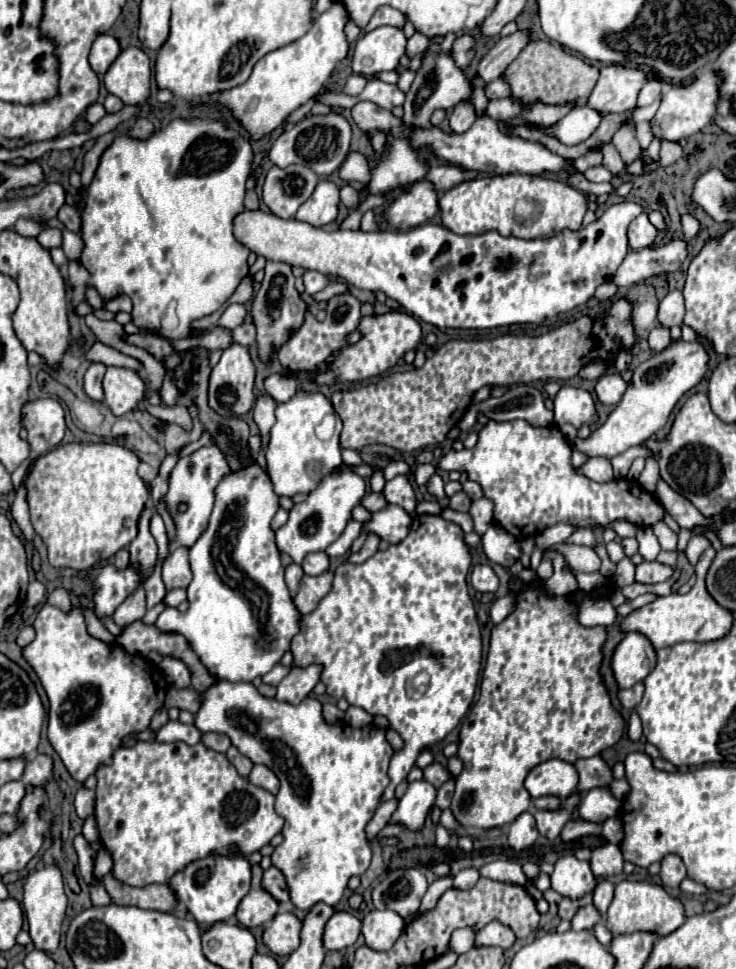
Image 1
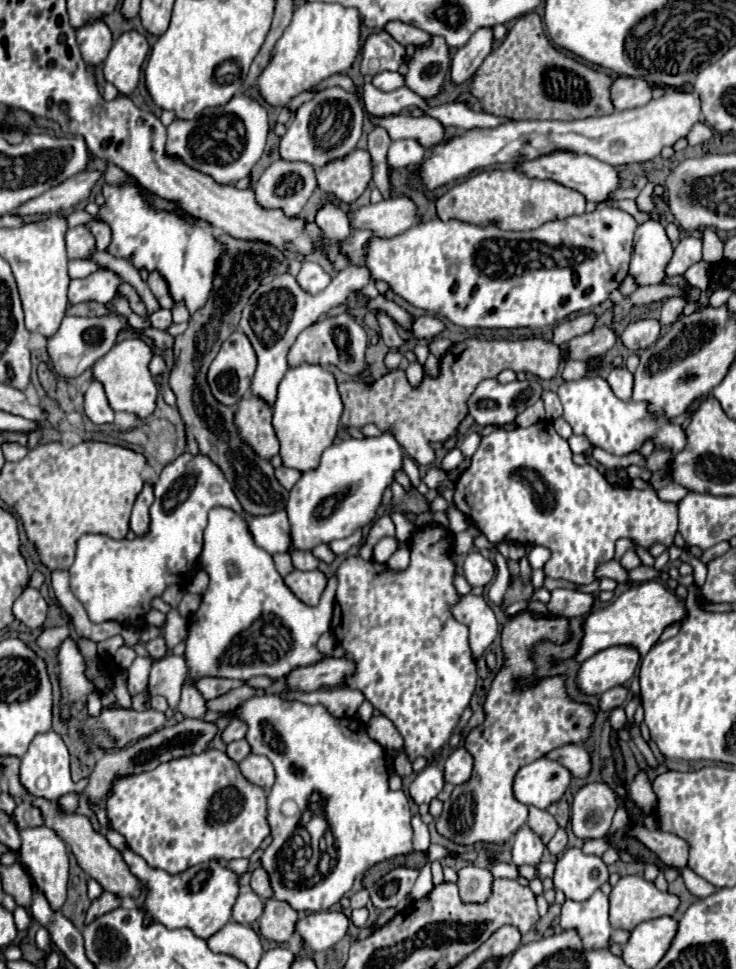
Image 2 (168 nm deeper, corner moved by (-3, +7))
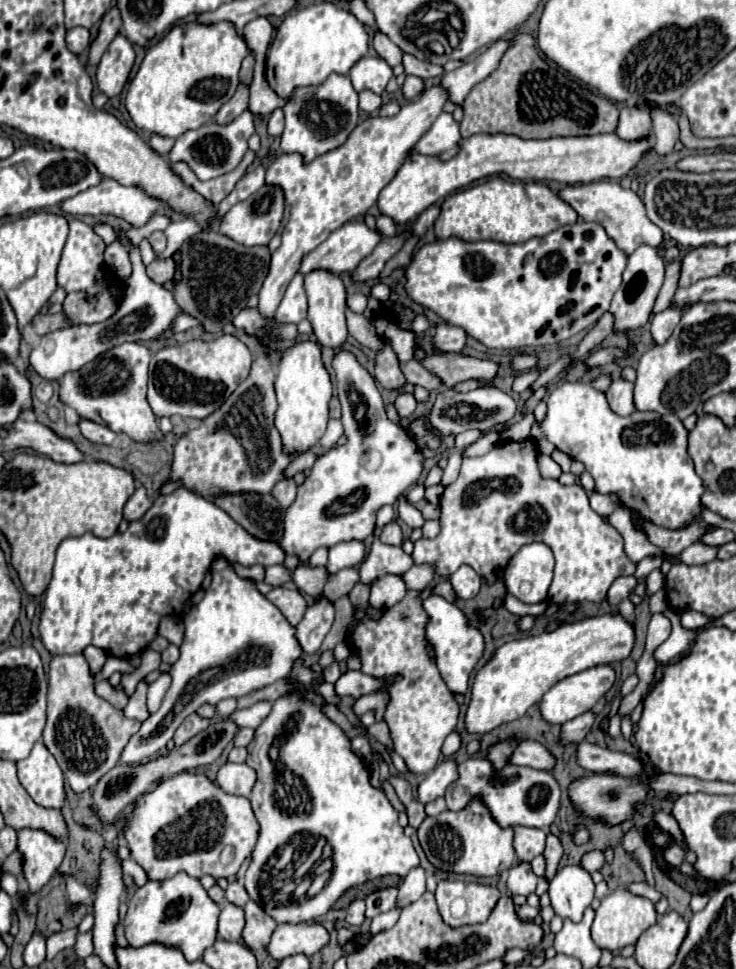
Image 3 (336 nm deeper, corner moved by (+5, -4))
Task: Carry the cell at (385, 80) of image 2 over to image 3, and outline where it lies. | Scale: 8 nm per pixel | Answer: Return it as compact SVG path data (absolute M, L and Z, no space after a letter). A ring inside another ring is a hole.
M362 91L360 93L360 109L362 111L366 111L366 113L374 113L374 111L378 111L380 109L380 105L382 105L382 99L376 95L376 93L372 93L372 91Z

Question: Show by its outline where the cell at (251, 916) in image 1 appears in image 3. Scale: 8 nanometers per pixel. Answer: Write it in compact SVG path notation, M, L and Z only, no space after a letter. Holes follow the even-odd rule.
M232 903L222 905L220 919L218 919L218 937L224 941L242 943L242 929L244 929L244 911Z

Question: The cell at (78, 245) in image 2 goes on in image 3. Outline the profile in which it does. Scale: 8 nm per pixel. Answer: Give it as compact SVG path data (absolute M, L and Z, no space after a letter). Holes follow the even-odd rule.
M82 221L70 223L70 235L64 245L62 259L58 263L58 275L56 275L58 287L66 291L66 299L62 301L62 311L68 317L70 325L92 325L110 319L122 301L124 285L118 277L112 277L110 283L104 265L104 247L106 243L90 225Z

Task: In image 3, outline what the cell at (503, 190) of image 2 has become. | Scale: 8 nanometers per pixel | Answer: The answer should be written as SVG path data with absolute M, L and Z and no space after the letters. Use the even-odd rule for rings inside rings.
M492 177L484 183L468 187L466 191L458 191L458 193L452 193L450 197L446 197L442 203L442 213L434 225L434 231L436 231L438 239L456 237L456 239L462 239L468 243L480 241L480 239L490 239L490 241L498 241L498 243L522 243L532 237L544 237L562 225L576 223L576 219L578 219L576 211L566 201L562 201L558 197L558 193L554 189L550 189L548 185L536 183L536 181L522 183L522 181L506 181L502 177Z

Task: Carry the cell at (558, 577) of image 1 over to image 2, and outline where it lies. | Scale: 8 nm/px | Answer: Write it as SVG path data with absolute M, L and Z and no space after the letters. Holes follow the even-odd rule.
M540 420L540 422L536 422L536 424L530 426L530 428L494 430L494 432L490 432L488 436L482 436L482 442L480 442L478 450L476 450L476 454L472 456L472 464L470 464L468 470L464 470L462 476L456 480L454 502L456 502L456 508L458 508L460 512L464 512L466 518L468 518L470 522L476 522L476 524L482 528L482 532L486 532L486 538L488 538L490 542L514 540L514 542L518 542L518 544L532 542L532 544L540 544L540 546L548 548L552 556L550 556L550 560L548 560L548 564L546 564L546 568L544 568L544 570L546 570L546 576L548 576L548 578L554 578L554 580L568 580L568 582L572 582L572 584L576 584L576 586L586 586L586 584L594 582L594 578L596 578L596 576L594 576L596 564L602 562L602 560L614 558L614 544L616 544L618 538L622 538L622 536L632 538L632 540L640 542L642 548L648 548L648 546L652 546L654 542L662 542L662 544L670 546L672 540L674 540L674 534L676 534L676 520L678 520L678 516L676 516L676 504L660 500L660 498L656 496L654 490L636 490L634 486L610 486L608 480L598 472L596 466L590 466L590 464L578 466L578 464L574 464L574 460L572 460L572 450L570 450L568 440L564 440L562 436L558 436L558 432L554 430L554 426L552 426L550 420Z

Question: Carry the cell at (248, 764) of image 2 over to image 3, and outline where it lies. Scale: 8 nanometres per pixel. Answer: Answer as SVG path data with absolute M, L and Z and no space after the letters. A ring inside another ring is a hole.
M226 763L220 767L216 783L222 791L230 795L250 797L250 791L256 783L256 773L246 763Z

